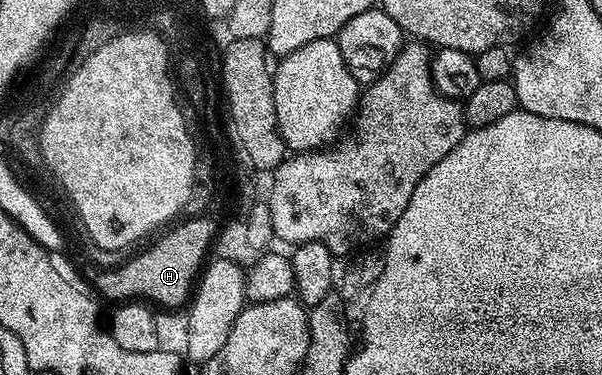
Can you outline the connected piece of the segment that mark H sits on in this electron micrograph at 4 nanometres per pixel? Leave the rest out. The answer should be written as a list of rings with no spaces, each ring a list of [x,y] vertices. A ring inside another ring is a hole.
[[[199,218],[196,223],[186,225],[183,233],[171,235],[171,239],[162,245],[155,240],[151,241],[147,250],[140,251],[123,266],[118,266],[115,270],[100,271],[92,278],[93,289],[103,299],[111,298],[114,304],[141,300],[158,308],[185,307],[191,301],[196,283],[204,269],[206,253],[210,254],[214,245],[215,238],[211,235],[210,222]]]

